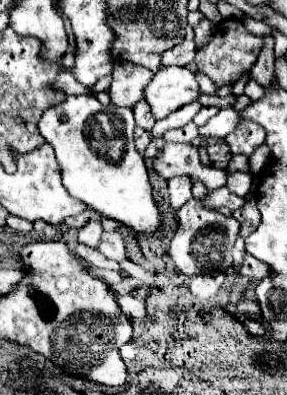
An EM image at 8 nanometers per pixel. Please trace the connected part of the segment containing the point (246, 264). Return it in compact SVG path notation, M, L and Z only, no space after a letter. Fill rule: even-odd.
M245 255L243 263L239 267L239 273L253 279L253 281L257 281L257 279L263 279L269 273L269 267L265 263L261 263L259 259L255 259L251 255Z

